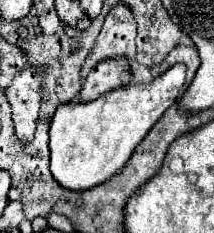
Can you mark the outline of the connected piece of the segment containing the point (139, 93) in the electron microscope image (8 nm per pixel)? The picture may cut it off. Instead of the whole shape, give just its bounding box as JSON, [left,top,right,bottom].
[49,65,185,191]

